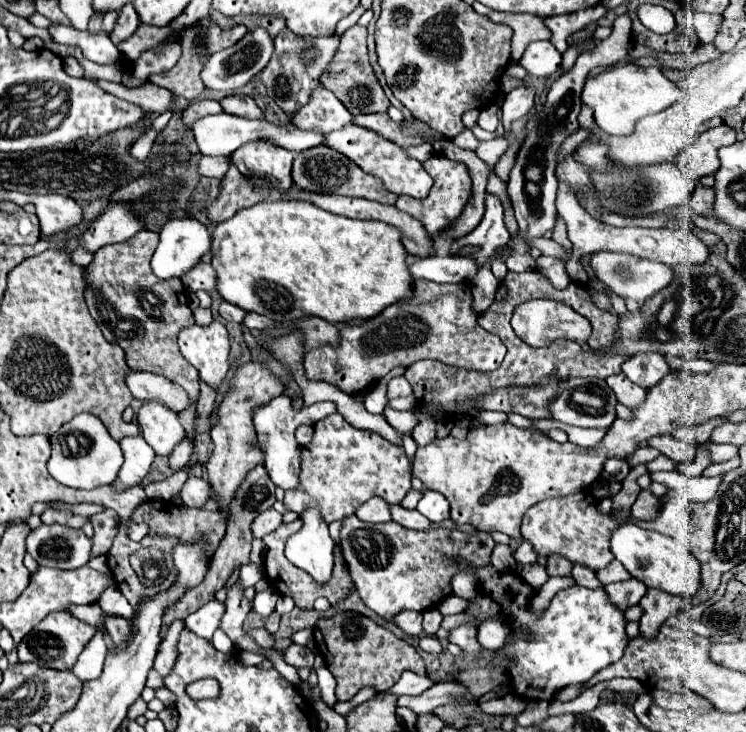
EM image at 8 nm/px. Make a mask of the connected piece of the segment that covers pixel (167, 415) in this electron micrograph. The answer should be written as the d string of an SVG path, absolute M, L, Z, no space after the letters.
M157 400L143 402L137 412L137 420L143 438L157 454L171 454L175 444L185 436L177 414L171 408L165 408L165 404L157 404Z

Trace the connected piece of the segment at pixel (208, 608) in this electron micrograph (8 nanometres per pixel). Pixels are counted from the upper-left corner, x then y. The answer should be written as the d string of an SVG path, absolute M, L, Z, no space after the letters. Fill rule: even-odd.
M215 598L215 600L209 600L205 606L201 606L197 612L189 614L185 618L185 626L201 638L211 638L219 626L223 614L225 614L225 602Z

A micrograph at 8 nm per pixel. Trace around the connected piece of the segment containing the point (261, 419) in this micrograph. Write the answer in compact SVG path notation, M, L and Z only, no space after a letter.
M277 396L277 400L271 400L267 406L261 406L255 410L253 422L259 434L259 442L265 450L265 468L269 472L269 478L275 482L275 486L287 490L297 486L297 474L299 474L299 462L301 462L301 446L295 440L295 428L301 424L313 424L317 418L325 418L327 414L337 412L337 406L333 402L319 402L313 406L303 408L301 412L295 412L291 408L289 396Z

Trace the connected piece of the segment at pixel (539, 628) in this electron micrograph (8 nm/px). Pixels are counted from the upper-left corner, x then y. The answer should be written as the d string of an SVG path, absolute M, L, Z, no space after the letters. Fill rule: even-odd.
M449 560L451 564L461 564L461 570L467 572L467 574L473 574L481 586L481 594L483 596L489 596L493 602L497 602L499 610L503 616L507 616L515 628L511 632L513 636L513 642L503 646L501 650L497 650L491 658L483 658L483 646L479 644L477 640L477 626L475 624L461 624L453 630L449 630L449 642L457 644L461 648L461 654L455 656L455 666L459 672L465 672L465 670L471 670L471 668L485 668L485 666L499 666L503 668L509 678L511 678L511 686L513 686L513 692L519 694L521 698L525 700L553 700L555 694L563 688L563 686L569 686L569 684L577 684L577 682L587 682L589 678L593 678L599 670L603 670L605 666L617 662L625 648L627 648L627 632L625 632L625 626L627 626L627 620L625 620L625 614L619 606L615 606L611 600L609 600L609 594L605 592L605 588L583 588L583 586L571 586L567 590L561 590L553 596L553 600L549 602L549 606L541 612L541 614L535 614L531 610L531 600L537 596L537 588L533 588L531 584L527 584L519 574L515 572L499 572L493 564L485 564L485 568L469 568L469 564L461 562L461 560Z

